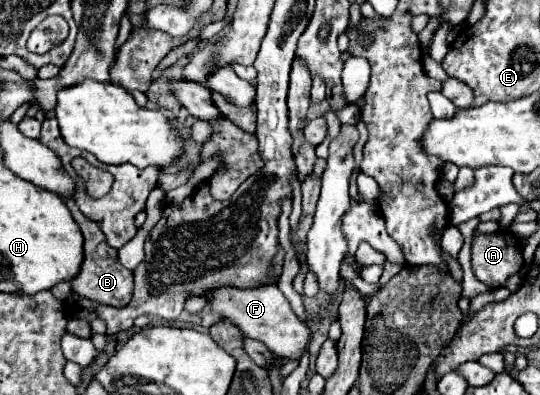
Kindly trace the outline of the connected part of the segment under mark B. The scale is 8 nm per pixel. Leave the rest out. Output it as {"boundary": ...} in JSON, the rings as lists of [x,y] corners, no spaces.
{"boundary":[[[66,201],[74,221],[78,223],[82,235],[84,235],[84,263],[82,263],[82,269],[78,273],[78,277],[72,281],[72,291],[80,293],[80,297],[88,297],[96,303],[102,303],[102,305],[112,305],[112,307],[126,307],[132,299],[132,271],[128,271],[126,267],[120,265],[118,261],[118,251],[112,249],[108,243],[106,243],[106,237],[104,233],[100,231],[100,227],[94,223],[94,221],[88,221],[88,217],[84,217],[76,205],[76,201]]]}

